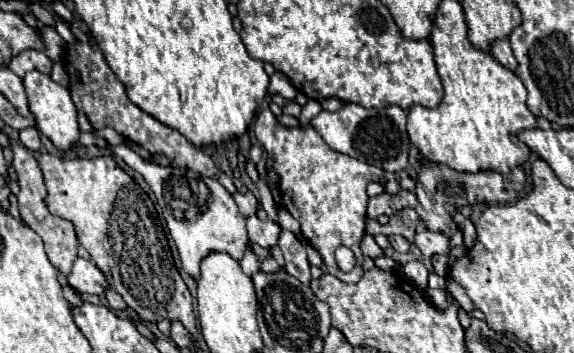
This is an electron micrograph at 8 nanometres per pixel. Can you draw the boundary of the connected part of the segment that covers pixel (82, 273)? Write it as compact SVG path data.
M77 258L73 262L73 268L67 276L67 282L71 284L71 288L75 288L79 292L99 294L99 296L109 286L107 278L103 276L103 272L99 272L95 262L93 260L83 260L83 258Z

